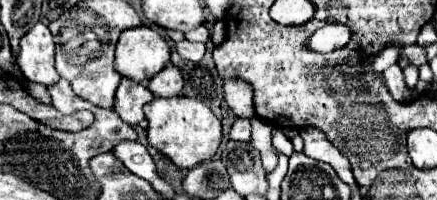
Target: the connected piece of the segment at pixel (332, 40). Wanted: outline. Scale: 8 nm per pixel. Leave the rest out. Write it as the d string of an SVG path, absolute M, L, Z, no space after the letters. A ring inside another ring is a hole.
M325 24L321 30L317 30L309 38L309 48L321 54L333 52L337 48L343 48L351 38L351 31L347 26L341 24Z

